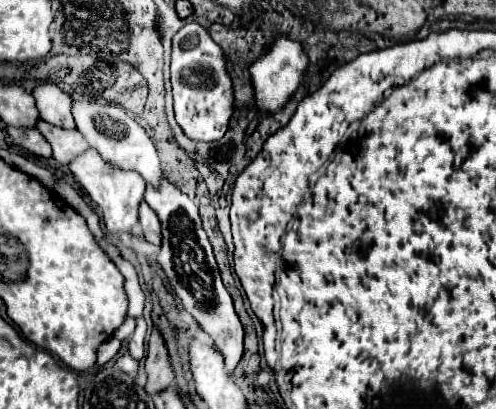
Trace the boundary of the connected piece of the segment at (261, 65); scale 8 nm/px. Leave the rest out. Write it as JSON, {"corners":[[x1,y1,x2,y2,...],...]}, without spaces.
{"corners":[[276,37,270,51,266,55,262,55,250,67,258,107,264,109,264,111,270,111,270,113,278,111,292,97,292,93,298,89,300,77,302,77,306,65,308,65,308,57,302,53,302,47,300,47,298,41,290,41,286,37]]}

